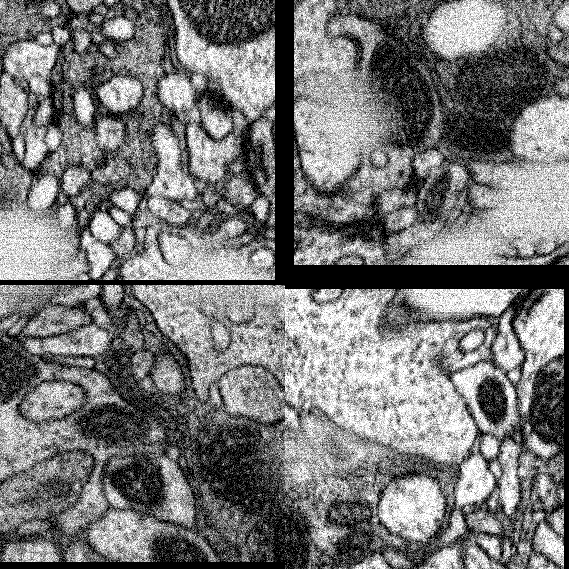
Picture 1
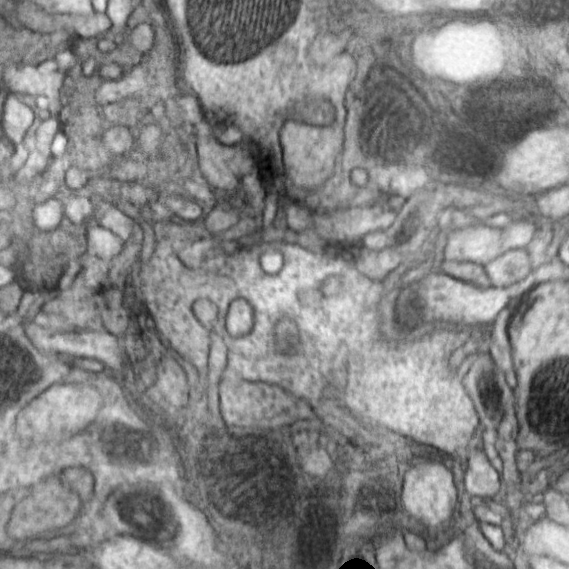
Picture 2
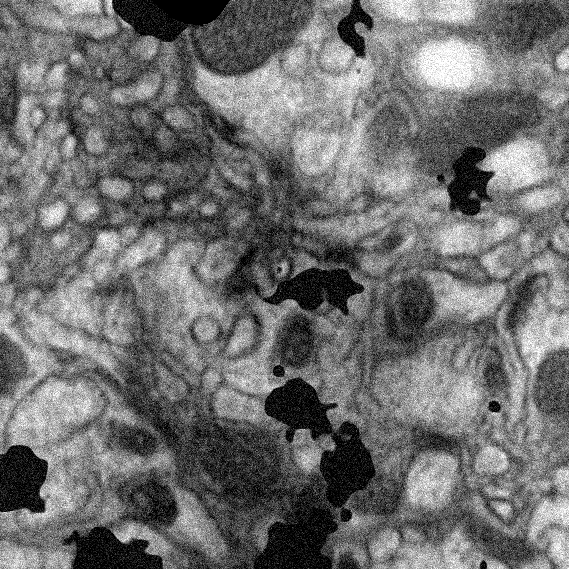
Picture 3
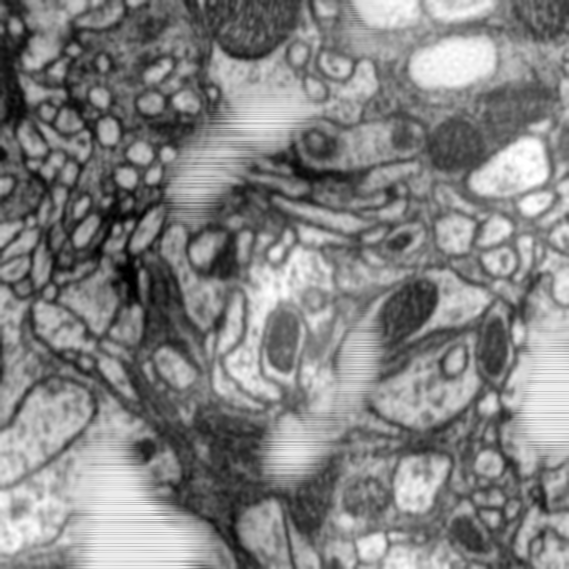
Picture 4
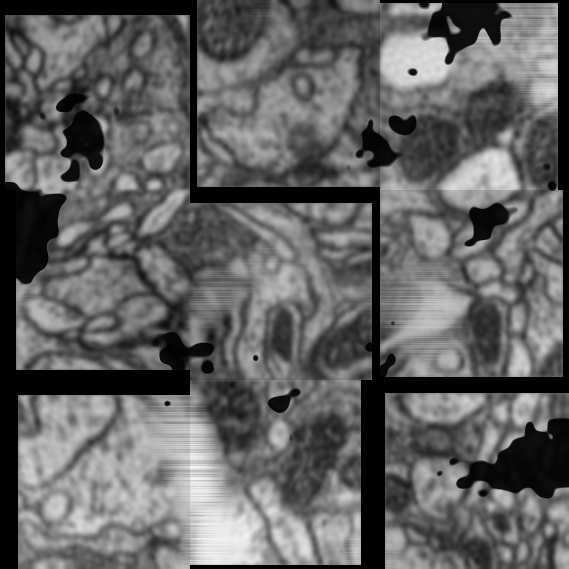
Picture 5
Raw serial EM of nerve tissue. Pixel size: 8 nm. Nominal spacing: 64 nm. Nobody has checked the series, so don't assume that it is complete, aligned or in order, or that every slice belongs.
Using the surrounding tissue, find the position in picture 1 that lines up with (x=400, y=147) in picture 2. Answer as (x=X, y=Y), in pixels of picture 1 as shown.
(x=410, y=129)

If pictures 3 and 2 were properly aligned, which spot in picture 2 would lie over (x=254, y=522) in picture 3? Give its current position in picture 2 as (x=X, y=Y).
(x=267, y=537)

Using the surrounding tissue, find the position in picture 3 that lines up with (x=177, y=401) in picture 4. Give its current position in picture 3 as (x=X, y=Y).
(x=177, y=403)

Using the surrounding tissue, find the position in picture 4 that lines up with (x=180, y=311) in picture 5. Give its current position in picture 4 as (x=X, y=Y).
(x=157, y=341)

